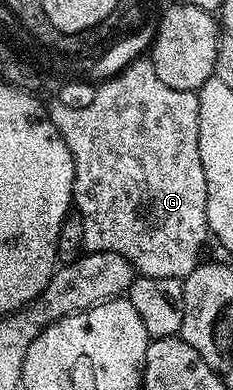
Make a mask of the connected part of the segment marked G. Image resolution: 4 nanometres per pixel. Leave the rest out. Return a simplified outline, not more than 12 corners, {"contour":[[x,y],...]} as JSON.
{"contour":[[140,56],[50,105],[82,247],[184,279],[210,237],[199,100]]}

